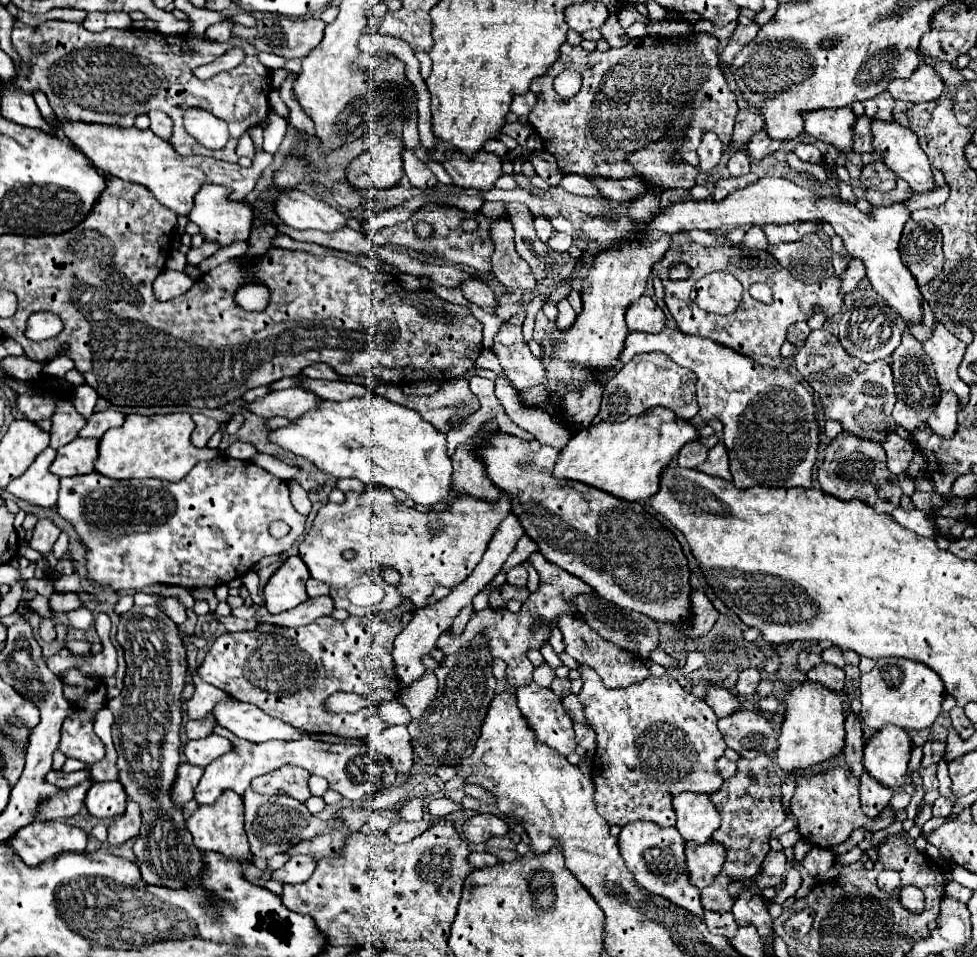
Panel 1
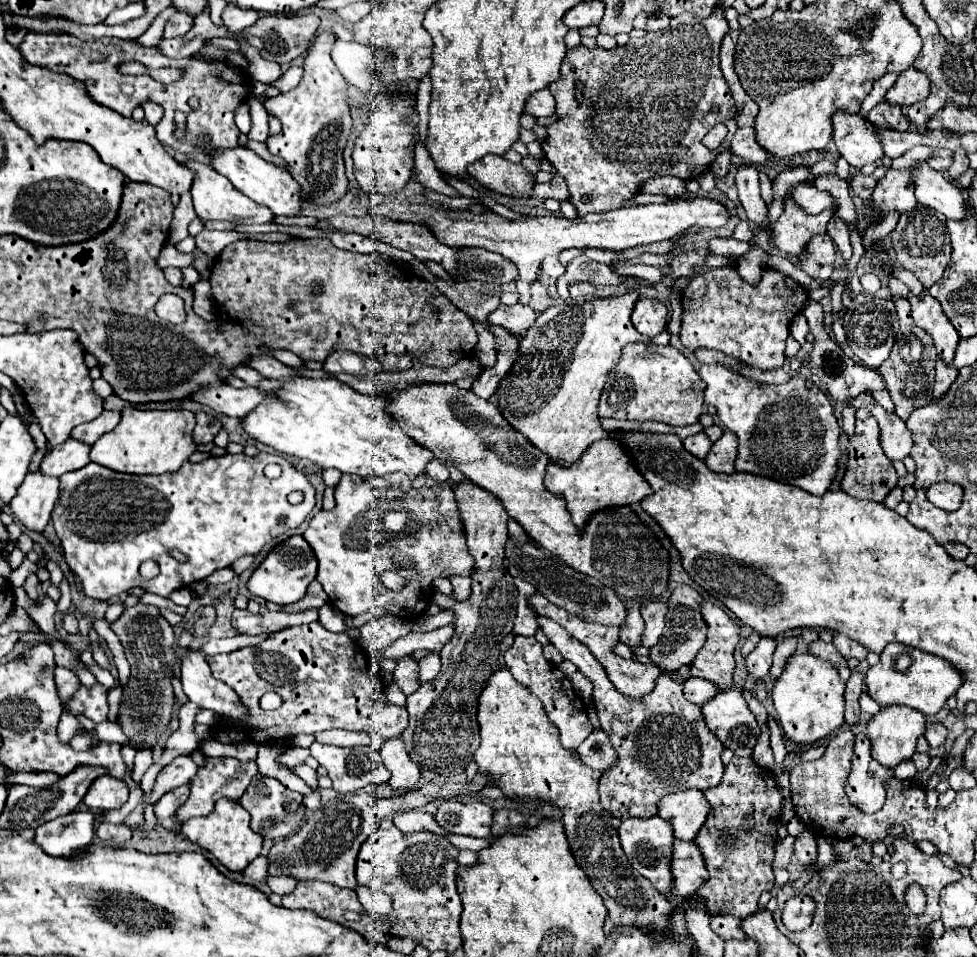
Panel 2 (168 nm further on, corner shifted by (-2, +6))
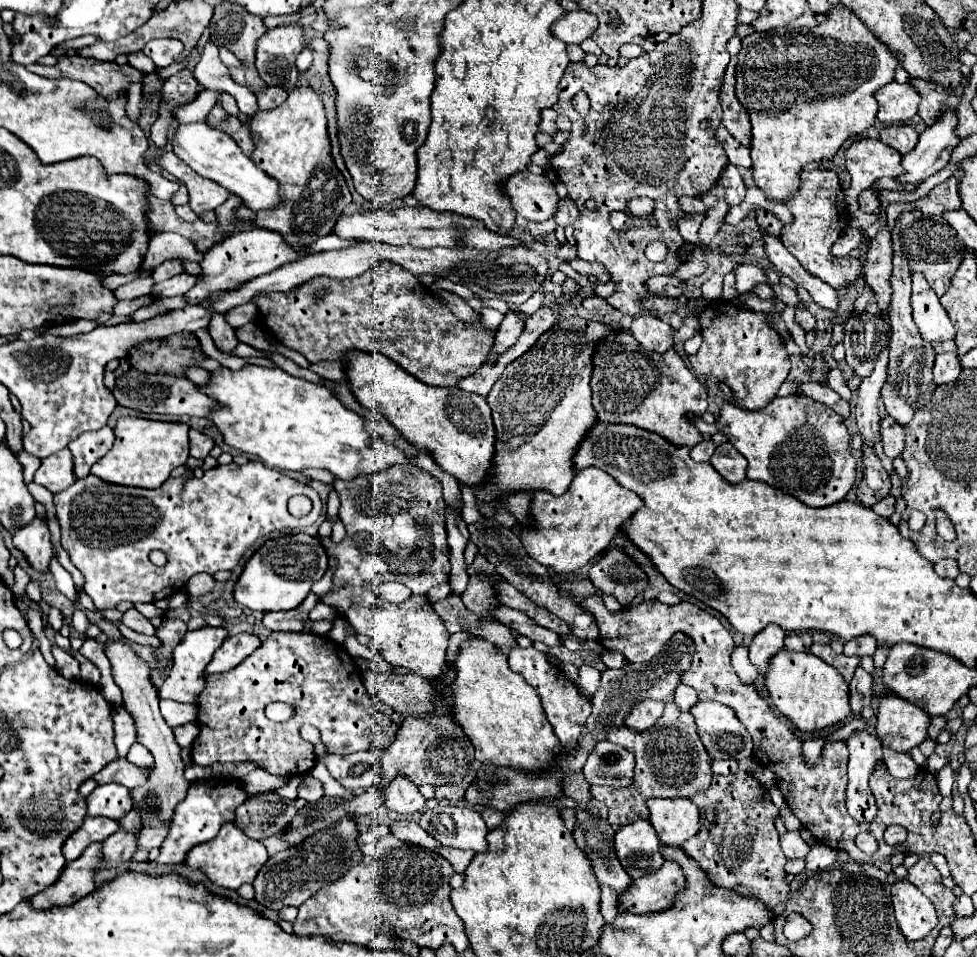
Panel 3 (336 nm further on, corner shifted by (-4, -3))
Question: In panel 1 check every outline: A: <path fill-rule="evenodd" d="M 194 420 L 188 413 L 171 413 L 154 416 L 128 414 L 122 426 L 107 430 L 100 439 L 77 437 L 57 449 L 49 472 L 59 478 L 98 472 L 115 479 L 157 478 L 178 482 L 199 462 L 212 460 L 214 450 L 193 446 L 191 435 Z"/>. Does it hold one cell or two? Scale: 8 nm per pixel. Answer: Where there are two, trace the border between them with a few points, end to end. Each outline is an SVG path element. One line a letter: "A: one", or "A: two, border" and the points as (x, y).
A: two, border (99, 439), (97, 453), (93, 462), (95, 470)

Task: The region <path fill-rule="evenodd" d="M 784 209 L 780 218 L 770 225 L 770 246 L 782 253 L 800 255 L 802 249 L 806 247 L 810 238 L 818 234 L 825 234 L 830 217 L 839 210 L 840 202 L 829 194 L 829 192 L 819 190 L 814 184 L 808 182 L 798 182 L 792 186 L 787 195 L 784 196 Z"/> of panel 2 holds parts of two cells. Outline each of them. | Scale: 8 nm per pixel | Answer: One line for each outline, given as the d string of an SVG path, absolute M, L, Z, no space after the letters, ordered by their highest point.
M798 182L792 186L784 199L791 199L799 208L809 215L821 214L821 212L831 212L832 215L839 210L840 202L829 194L829 192L819 190L814 184L808 182Z
M787 198L780 218L770 225L770 246L782 253L800 255L810 238L825 234L831 212L809 215L802 211L798 204Z

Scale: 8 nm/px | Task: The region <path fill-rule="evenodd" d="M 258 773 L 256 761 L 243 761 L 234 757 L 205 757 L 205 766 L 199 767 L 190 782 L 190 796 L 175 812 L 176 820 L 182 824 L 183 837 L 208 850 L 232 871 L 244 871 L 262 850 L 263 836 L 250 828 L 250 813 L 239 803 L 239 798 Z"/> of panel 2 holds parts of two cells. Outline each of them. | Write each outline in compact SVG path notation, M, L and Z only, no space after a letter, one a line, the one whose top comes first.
M205 757L205 766L199 767L191 783L190 796L175 812L176 820L181 824L188 819L207 816L214 811L218 799L239 801L252 778L259 773L256 761L243 761L234 757Z
M218 799L213 812L207 816L188 819L182 824L181 833L183 837L212 853L229 870L244 871L248 864L260 855L263 845L263 836L250 828L250 819L250 813L239 801Z

